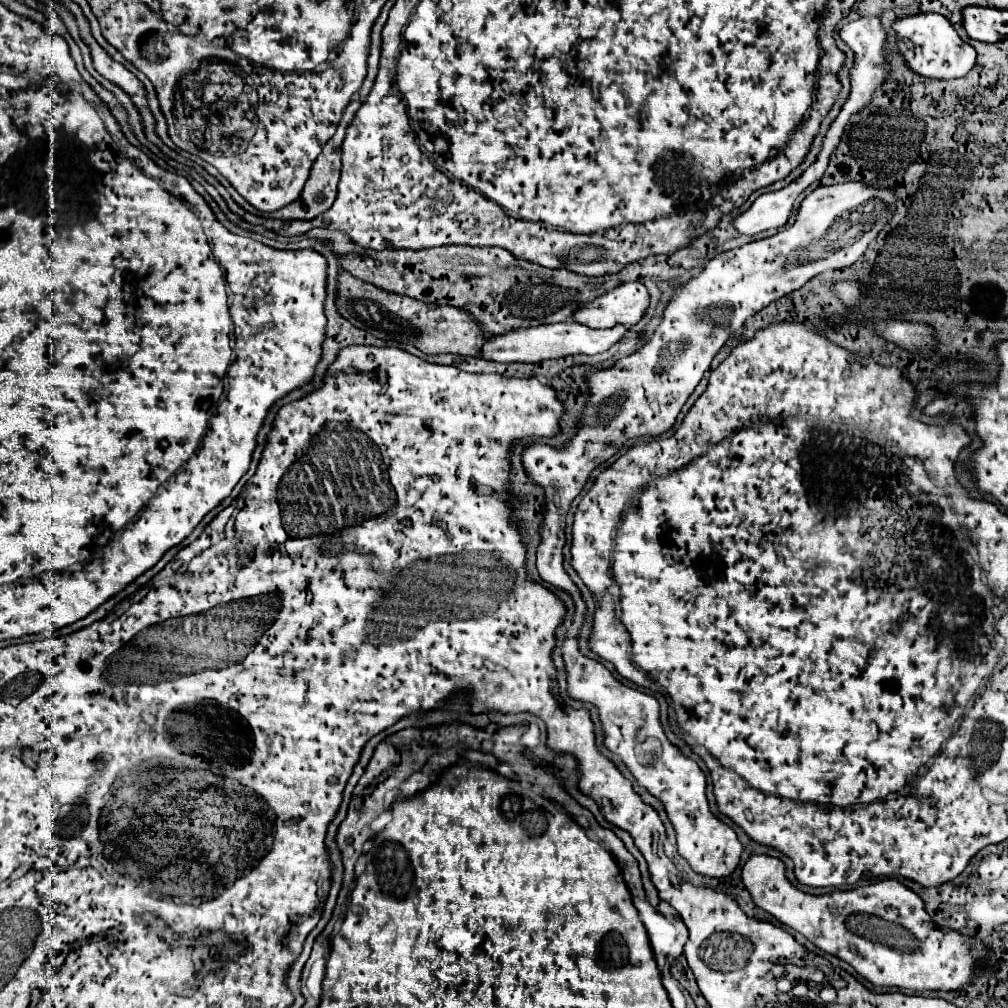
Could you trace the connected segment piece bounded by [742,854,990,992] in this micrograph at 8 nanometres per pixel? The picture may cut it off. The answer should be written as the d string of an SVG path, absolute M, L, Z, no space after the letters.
M756 854L744 864L742 882L758 908L772 914L784 926L804 934L820 950L848 962L876 986L918 992L958 990L974 978L978 966L990 956L984 942L948 928L938 928L924 910L920 896L894 878L816 896L788 882L784 864L778 858Z

